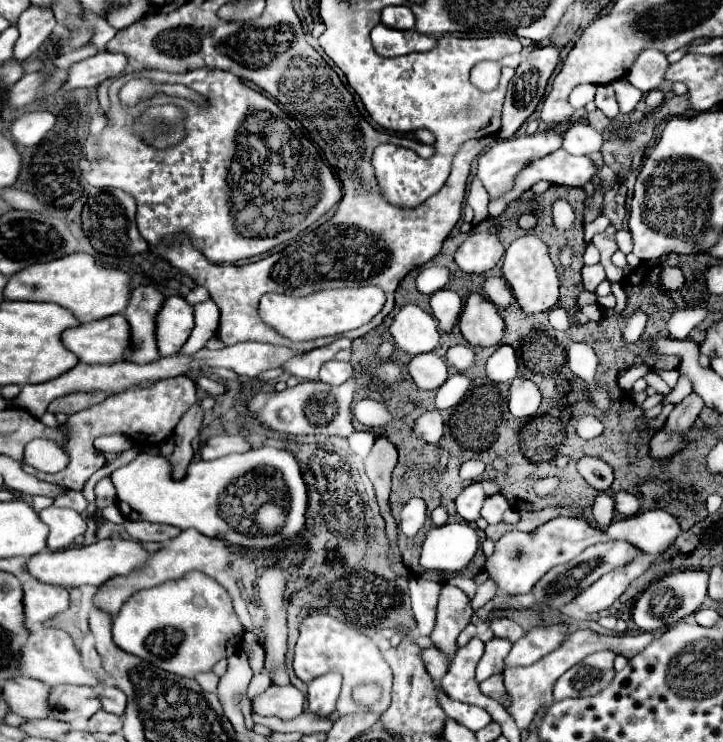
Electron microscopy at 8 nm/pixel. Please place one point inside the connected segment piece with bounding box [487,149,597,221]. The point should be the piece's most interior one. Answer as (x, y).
(560, 168)

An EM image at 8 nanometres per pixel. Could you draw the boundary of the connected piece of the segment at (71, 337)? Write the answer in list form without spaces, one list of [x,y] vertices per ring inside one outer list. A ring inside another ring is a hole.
[[[123,315],[85,323],[63,333],[63,343],[83,363],[119,363],[131,355],[131,327]]]

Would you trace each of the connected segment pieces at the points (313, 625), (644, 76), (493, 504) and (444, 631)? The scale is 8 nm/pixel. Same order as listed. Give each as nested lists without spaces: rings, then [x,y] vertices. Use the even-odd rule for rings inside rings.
[[[309,615],[301,623],[301,633],[295,647],[295,661],[293,661],[295,675],[303,683],[311,683],[315,677],[325,675],[329,671],[339,671],[343,675],[343,691],[337,701],[339,715],[351,715],[359,711],[371,711],[371,713],[383,713],[391,703],[391,667],[383,659],[383,653],[377,649],[377,645],[357,629],[345,625],[343,621],[331,617],[331,615]],[[359,683],[381,683],[383,685],[383,699],[373,707],[361,707],[355,705],[351,699],[351,689]]]
[[[643,49],[635,59],[631,71],[627,73],[627,79],[643,93],[649,93],[665,81],[665,73],[669,65],[671,63],[667,61],[667,55],[663,51]]]
[[[491,495],[485,499],[481,517],[485,517],[489,523],[501,523],[505,509],[507,509],[507,501],[503,499],[503,495]]]
[[[443,585],[441,597],[439,597],[439,609],[437,609],[437,623],[431,633],[433,645],[447,655],[447,661],[455,657],[457,637],[459,633],[469,625],[469,619],[473,615],[469,597],[453,585]]]

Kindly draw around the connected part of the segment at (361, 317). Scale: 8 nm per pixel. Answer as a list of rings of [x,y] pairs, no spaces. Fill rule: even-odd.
[[[377,285],[323,289],[305,297],[269,293],[261,297],[259,315],[267,325],[277,329],[281,335],[293,341],[307,341],[307,339],[317,339],[317,337],[339,335],[339,333],[365,325],[381,311],[383,303],[385,303],[385,295],[383,295],[383,289]]]

